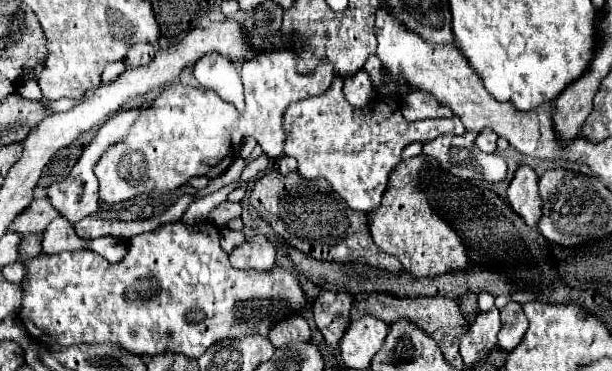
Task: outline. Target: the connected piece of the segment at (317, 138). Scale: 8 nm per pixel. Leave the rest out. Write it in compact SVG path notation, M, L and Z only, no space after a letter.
M342 79L334 83L322 97L308 97L288 105L284 111L284 153L298 161L298 173L306 179L328 179L334 191L354 209L372 211L380 205L388 175L400 163L402 149L412 141L432 141L442 133L462 135L464 123L452 115L448 119L426 119L408 123L400 113L400 101L380 101L380 111L374 105L356 109L342 95Z

